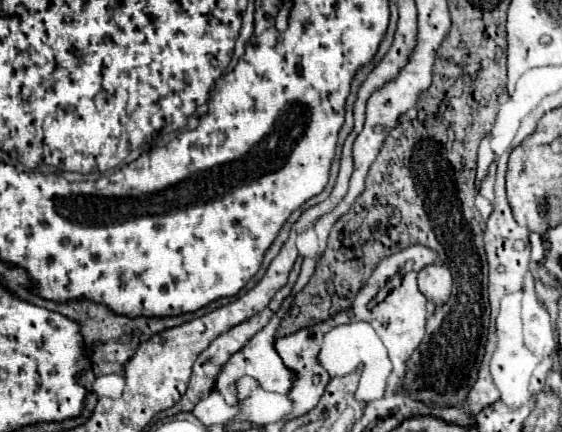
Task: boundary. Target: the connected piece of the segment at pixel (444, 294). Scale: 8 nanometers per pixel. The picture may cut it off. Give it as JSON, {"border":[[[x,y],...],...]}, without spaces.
{"border":[[[426,266],[426,270],[418,272],[418,288],[434,306],[442,306],[448,302],[452,292],[452,276],[446,266]]]}

